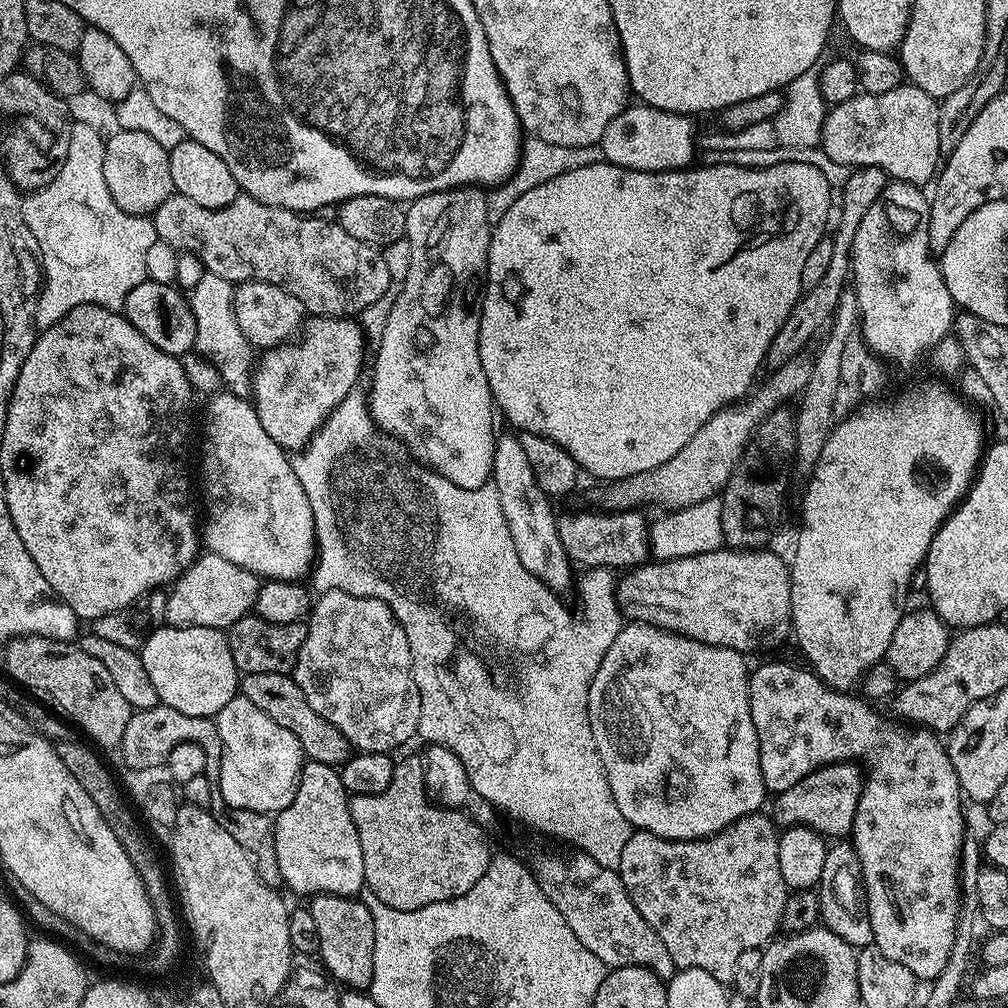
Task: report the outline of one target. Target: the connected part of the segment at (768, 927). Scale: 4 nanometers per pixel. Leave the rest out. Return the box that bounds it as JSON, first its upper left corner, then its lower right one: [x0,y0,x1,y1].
[618,811,790,985]

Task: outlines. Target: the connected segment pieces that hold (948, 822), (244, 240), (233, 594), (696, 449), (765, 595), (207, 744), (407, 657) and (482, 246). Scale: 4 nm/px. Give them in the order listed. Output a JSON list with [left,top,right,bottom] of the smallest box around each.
[[748,664,964,982],[150,194,393,317],[164,552,261,630],[603,354,813,512],[616,546,793,654],[118,703,224,782],[290,590,420,754],[366,186,498,490]]

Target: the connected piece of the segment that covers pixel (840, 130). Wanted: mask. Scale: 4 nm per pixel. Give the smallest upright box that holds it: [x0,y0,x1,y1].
[822,82,944,186]

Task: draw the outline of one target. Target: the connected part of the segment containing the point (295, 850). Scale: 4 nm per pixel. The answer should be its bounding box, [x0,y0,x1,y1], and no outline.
[274,760,365,898]

